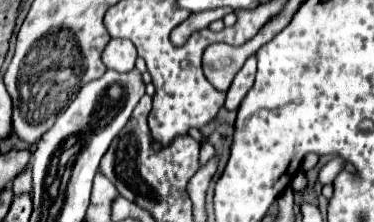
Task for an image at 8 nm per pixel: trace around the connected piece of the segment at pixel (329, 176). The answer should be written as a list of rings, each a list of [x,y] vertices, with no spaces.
[[[335,157],[335,159],[331,159],[329,163],[325,163],[323,167],[321,167],[321,171],[319,171],[319,183],[321,185],[327,185],[327,183],[333,183],[333,179],[337,177],[337,173],[343,169],[343,167],[351,167],[349,163],[345,165],[345,161],[341,159],[341,157]]]

